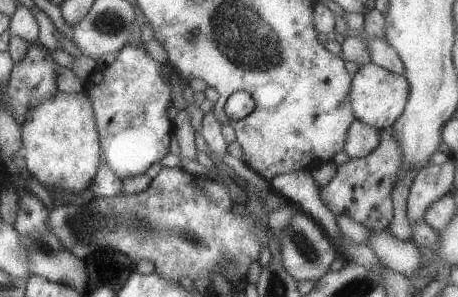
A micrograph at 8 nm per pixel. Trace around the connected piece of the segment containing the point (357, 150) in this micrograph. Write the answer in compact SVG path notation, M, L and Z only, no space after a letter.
M356 119L348 130L344 150L351 159L365 158L374 150L377 150L377 147L380 147L381 141L381 130L377 130L375 127L366 125Z

